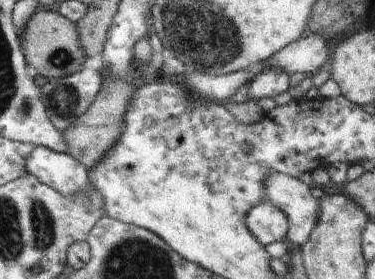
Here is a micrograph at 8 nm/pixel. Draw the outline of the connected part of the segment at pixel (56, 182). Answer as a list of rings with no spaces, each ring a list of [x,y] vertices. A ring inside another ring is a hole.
[[[35,146],[25,162],[26,171],[36,175],[43,183],[61,195],[75,196],[91,187],[88,169],[65,152]]]

